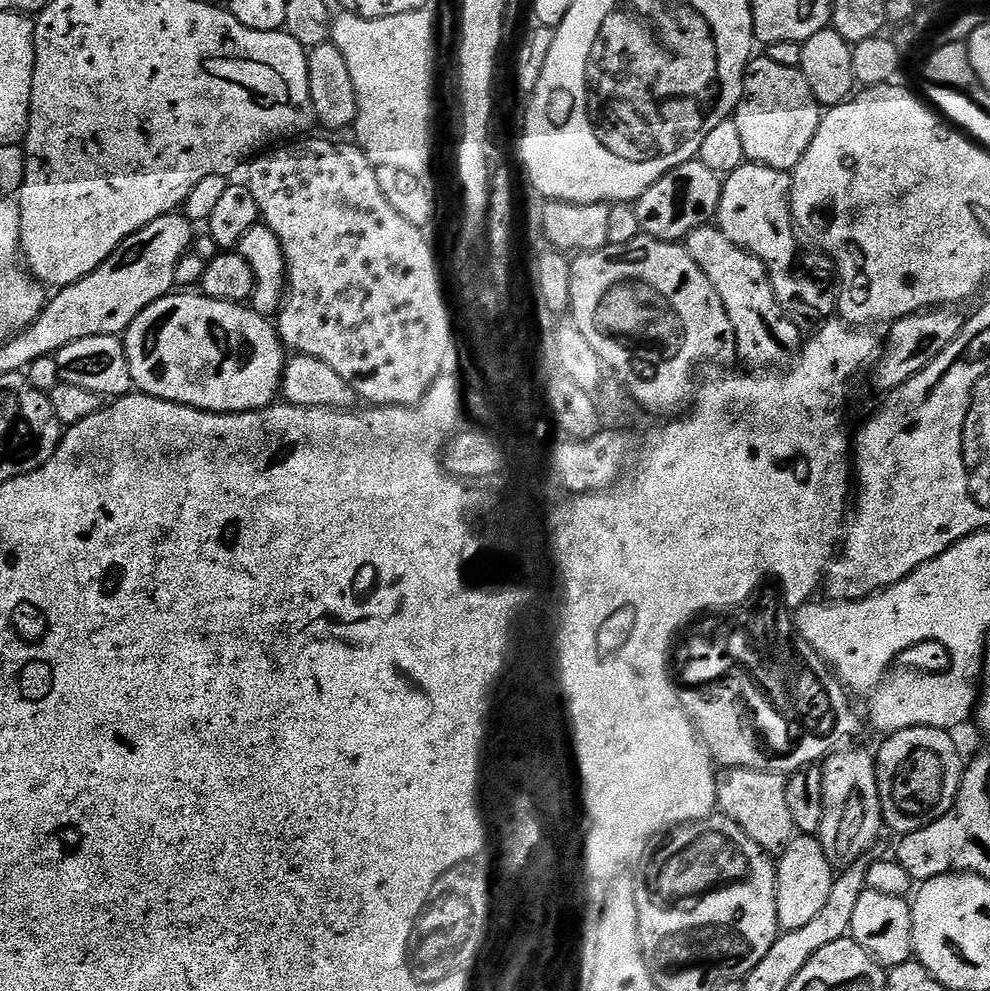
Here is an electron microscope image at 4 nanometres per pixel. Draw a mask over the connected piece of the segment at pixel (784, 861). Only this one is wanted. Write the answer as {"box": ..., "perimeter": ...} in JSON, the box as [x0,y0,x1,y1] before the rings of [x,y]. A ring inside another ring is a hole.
{"box":[776,834,834,932],"perimeter":[[[812,834],[793,838],[779,853],[776,864],[776,905],[781,929],[784,932],[796,931],[814,921],[826,905],[833,881],[834,869],[819,839]]]}

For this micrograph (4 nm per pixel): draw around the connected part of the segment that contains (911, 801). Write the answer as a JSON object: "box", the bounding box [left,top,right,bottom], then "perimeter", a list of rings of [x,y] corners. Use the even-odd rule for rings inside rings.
{"box":[875,728,965,836],"perimeter":[[[911,728],[891,733],[875,753],[876,781],[887,831],[900,836],[930,826],[951,810],[964,776],[965,761],[952,741],[953,733],[942,728]]]}

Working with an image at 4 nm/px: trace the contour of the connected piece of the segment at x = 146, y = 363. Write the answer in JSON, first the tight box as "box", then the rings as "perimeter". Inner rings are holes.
{"box":[122,294,286,412],"perimeter":[[[169,294],[158,302],[154,302],[146,310],[142,310],[142,314],[138,314],[138,318],[134,318],[134,322],[128,328],[128,331],[123,333],[122,339],[130,362],[133,385],[143,395],[153,396],[159,400],[169,400],[175,404],[185,404],[191,408],[201,408],[203,412],[253,412],[259,408],[267,408],[268,405],[277,403],[278,397],[281,395],[286,349],[280,343],[277,325],[269,317],[259,316],[258,313],[252,311],[251,307],[245,306],[243,303],[231,304],[225,300],[212,300],[209,296],[203,294]]]}

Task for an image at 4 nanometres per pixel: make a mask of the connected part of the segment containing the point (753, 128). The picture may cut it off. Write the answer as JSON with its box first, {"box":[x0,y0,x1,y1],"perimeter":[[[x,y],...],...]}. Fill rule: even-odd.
{"box":[734,58,822,173],"perimeter":[[[767,58],[756,59],[749,59],[748,70],[744,74],[744,98],[736,105],[734,113],[738,135],[742,138],[744,158],[745,161],[770,166],[779,172],[791,173],[798,162],[802,162],[802,154],[810,150],[810,142],[814,142],[814,134],[820,125],[822,105],[814,98],[810,82],[806,82],[799,68],[778,66],[778,62],[770,62]]]}

